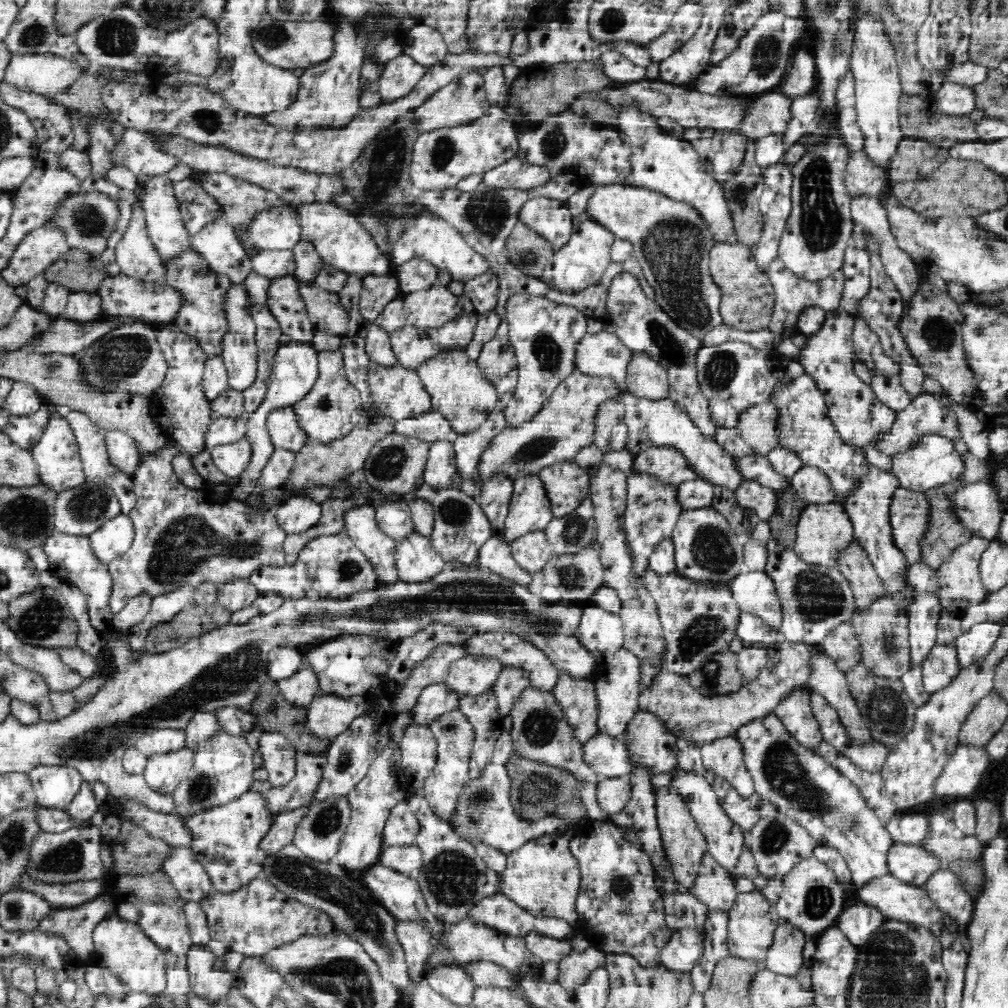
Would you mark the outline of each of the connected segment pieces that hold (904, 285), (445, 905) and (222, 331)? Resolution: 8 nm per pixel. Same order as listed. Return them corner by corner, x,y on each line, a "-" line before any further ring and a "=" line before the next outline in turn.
862,198
851,203
851,215
856,227
864,230
869,236
871,242
875,242
875,250
880,255
884,272
896,283
897,290
904,296
905,302
908,302
910,296
914,296
919,287
917,274
913,261
908,253
903,251
898,245
896,235
892,231
892,223
884,206
881,204
880,198
=
423,794
412,796
406,804
420,821
416,845
422,852
423,863
417,882
428,911
434,918
445,918
448,924
464,921
464,914
482,897
499,890
498,875
490,870
471,842
464,840
458,832
440,822
440,819
436,819
429,801
=
192,250
168,266
164,283
166,287
170,286
172,291
180,295
180,308
175,316
179,327
201,341
202,348
210,359
220,359
223,354
224,338
229,334
227,303
231,286
227,278
207,276
200,257

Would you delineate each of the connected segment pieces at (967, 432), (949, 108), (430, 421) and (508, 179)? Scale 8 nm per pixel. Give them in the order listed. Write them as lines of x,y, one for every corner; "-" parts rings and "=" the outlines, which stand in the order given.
957,400
956,423
958,423
958,437
965,443
967,450
985,460
990,458
987,424
977,417
974,410
966,408
=
944,82
933,92
932,100
940,114
962,116
975,110
974,93
971,87
=
436,411
422,413
416,418
402,419
396,422
396,434
418,436
425,442
447,441
456,443
459,438
448,419
=
520,157
512,158
500,166
487,170
481,176
481,185
485,188
529,189
551,178
548,170
527,163

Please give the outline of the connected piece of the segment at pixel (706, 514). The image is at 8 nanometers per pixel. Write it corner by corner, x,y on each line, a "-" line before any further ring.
711,507
681,512
671,534
675,550
675,573
678,577
694,583
724,584
728,586
745,572
744,541
731,528
726,519

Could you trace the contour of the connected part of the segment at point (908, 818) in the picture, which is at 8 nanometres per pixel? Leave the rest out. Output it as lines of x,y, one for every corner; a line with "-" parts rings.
899,812
883,825
893,842
919,845
926,834
925,817
915,812

